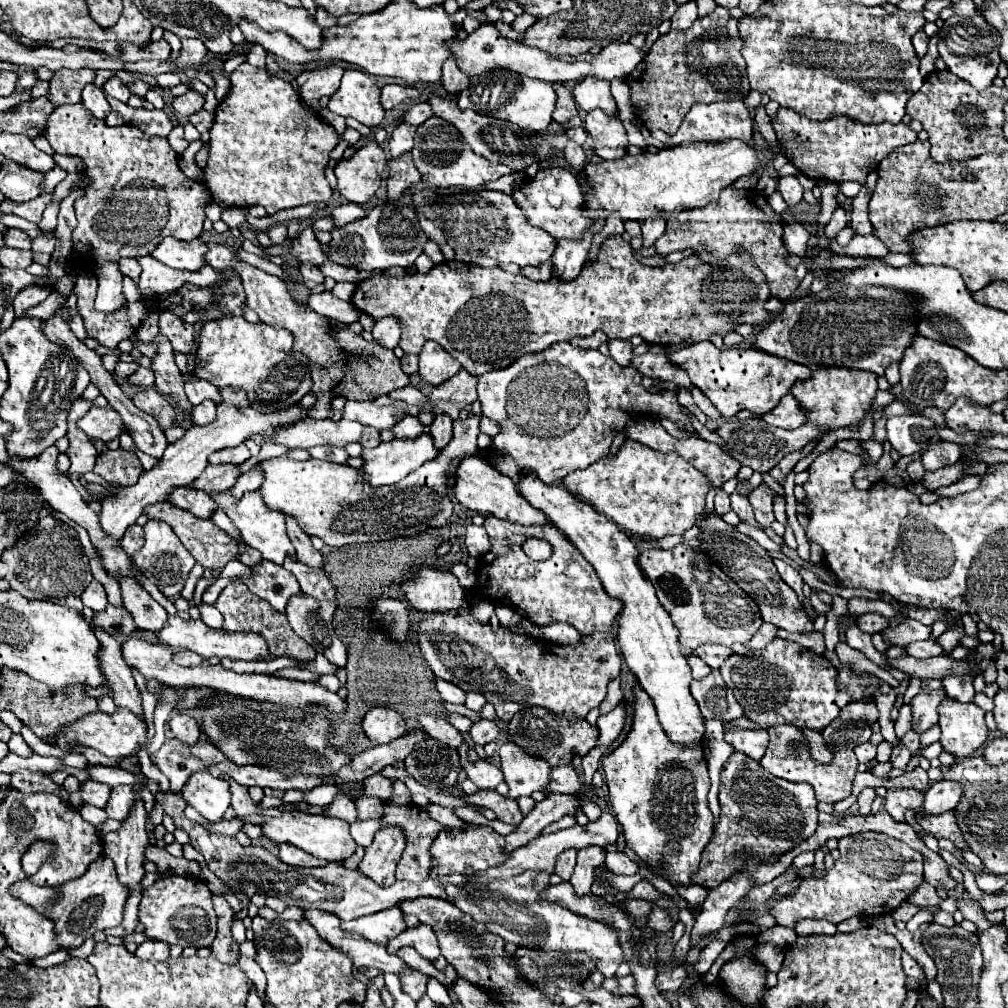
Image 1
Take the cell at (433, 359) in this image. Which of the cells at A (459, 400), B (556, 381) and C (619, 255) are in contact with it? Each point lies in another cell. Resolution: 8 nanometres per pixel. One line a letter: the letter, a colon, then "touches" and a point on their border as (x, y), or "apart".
A: touches (447, 379)
B: apart
C: touches (443, 349)

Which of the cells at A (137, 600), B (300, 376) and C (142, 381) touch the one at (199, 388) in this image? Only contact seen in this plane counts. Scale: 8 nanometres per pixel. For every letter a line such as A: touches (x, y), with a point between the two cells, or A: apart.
A: apart
B: touches (203, 378)
C: apart

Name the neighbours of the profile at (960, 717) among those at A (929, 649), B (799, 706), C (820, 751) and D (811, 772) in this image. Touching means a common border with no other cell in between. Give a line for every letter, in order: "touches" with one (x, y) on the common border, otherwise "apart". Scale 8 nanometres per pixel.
A: apart
B: apart
C: apart
D: apart

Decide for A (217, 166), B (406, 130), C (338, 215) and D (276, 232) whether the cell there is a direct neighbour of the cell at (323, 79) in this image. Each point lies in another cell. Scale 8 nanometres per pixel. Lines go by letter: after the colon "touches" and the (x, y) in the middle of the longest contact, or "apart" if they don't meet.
A: touches (305, 104)
B: apart
C: apart
D: apart

